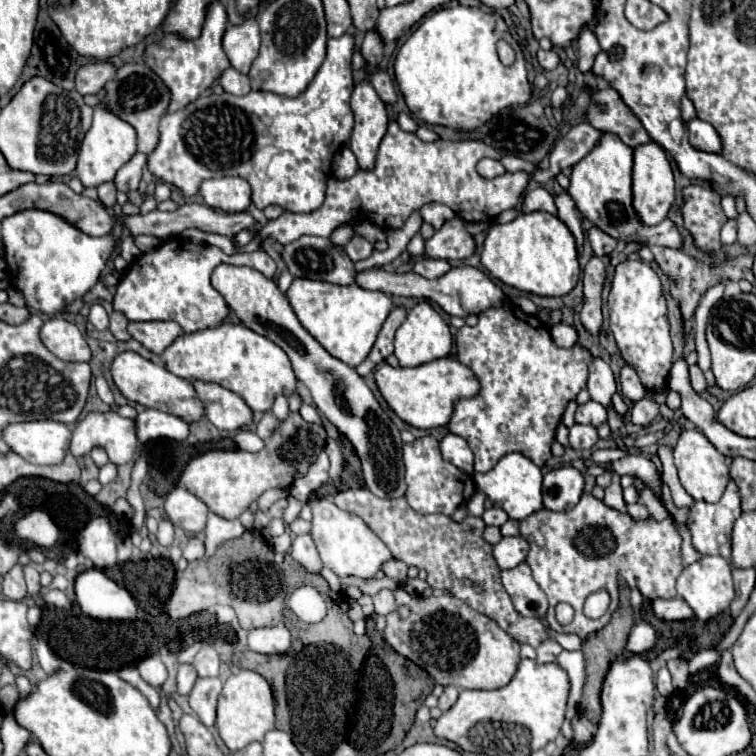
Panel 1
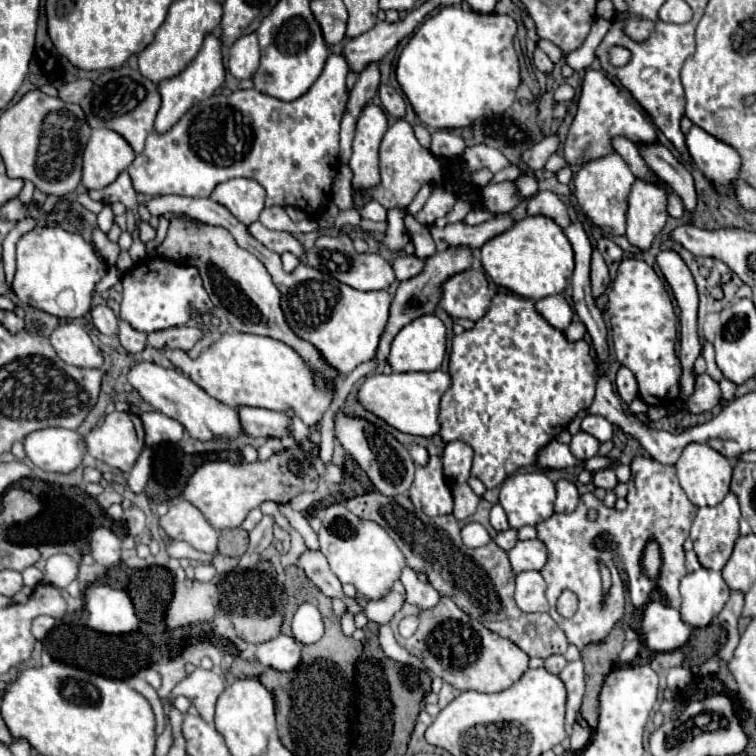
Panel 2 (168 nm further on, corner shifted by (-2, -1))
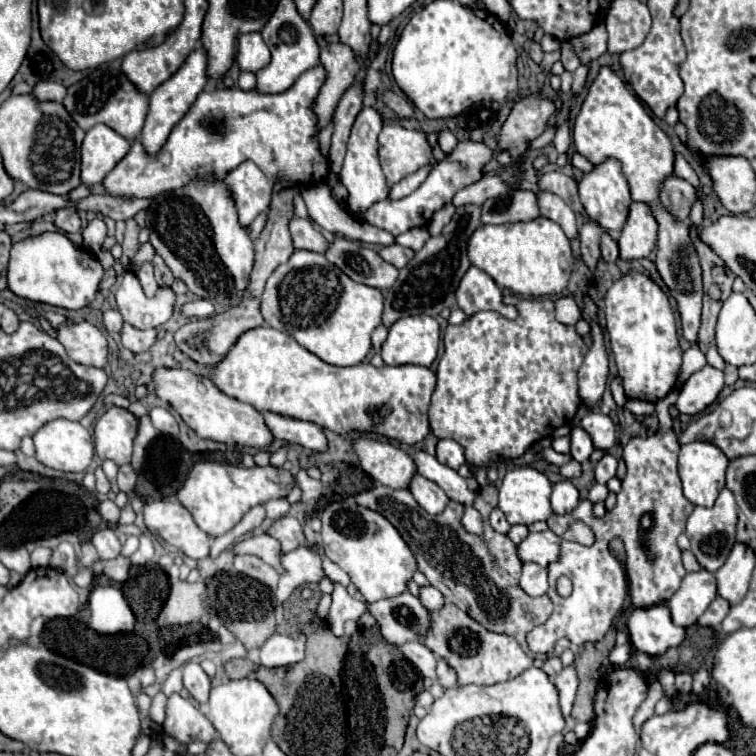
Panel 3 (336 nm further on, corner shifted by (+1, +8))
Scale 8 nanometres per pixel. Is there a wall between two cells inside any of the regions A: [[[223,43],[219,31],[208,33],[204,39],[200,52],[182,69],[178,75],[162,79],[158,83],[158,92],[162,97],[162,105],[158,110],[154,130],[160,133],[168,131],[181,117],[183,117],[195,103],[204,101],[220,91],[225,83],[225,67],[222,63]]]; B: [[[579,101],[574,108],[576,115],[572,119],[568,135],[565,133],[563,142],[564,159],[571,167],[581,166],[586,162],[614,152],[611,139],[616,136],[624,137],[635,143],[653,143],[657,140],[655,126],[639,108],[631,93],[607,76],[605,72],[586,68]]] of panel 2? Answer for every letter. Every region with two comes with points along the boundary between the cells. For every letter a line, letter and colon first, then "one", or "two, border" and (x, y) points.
A: one
B: one

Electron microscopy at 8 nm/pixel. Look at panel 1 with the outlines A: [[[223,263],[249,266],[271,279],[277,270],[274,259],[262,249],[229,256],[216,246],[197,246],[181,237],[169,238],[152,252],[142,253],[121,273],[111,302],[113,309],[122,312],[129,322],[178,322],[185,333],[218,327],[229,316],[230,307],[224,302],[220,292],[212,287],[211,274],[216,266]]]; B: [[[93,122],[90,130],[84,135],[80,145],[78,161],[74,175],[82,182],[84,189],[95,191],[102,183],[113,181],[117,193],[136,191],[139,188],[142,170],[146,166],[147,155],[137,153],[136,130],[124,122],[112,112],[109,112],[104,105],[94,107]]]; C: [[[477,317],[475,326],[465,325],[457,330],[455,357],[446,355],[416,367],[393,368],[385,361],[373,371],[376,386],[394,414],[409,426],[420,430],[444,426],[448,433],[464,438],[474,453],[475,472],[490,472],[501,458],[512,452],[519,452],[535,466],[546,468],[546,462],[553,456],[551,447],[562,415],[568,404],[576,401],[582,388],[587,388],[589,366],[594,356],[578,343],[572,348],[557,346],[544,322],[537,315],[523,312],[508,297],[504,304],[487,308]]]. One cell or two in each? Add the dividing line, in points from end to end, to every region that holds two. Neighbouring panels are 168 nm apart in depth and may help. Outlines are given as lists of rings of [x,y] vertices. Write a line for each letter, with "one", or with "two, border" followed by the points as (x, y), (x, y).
A: one
B: two, border (136, 152), (115, 174), (113, 180)
C: two, border (454, 358), (475, 375), (479, 388), (474, 395), (460, 397), (453, 404), (447, 426)

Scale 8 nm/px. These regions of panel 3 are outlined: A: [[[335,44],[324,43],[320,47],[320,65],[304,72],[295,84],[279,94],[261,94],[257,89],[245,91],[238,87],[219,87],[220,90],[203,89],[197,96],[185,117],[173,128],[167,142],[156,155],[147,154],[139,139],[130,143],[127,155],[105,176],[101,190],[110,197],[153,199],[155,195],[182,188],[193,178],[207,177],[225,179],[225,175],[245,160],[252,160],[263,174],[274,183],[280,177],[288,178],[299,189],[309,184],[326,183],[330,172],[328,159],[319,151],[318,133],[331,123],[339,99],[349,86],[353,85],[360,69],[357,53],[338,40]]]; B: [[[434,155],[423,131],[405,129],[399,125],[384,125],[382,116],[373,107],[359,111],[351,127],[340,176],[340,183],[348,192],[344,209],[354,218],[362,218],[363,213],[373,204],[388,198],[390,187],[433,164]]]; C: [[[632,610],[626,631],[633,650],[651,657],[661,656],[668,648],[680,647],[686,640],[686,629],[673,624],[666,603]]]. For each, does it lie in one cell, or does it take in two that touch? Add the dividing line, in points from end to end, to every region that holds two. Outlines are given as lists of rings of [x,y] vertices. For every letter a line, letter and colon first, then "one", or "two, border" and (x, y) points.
A: two, border (320, 65), (325, 77), (311, 106), (316, 119), (317, 133)
B: two, border (383, 124), (377, 137), (377, 156), (386, 184), (389, 187)
C: one

